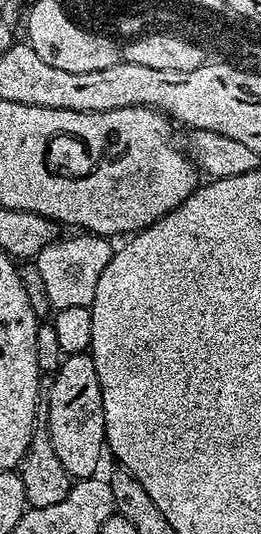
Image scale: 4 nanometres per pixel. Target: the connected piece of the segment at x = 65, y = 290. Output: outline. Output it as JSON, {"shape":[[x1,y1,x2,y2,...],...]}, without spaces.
{"shape":[[72,233,69,239,57,238,56,242,46,245,35,257,35,265,42,281,46,284,46,297,50,297,50,305,56,311,84,306,91,308,94,293,98,293,98,281,102,277,102,269,110,265,110,257,114,250,111,238,103,235]]}

